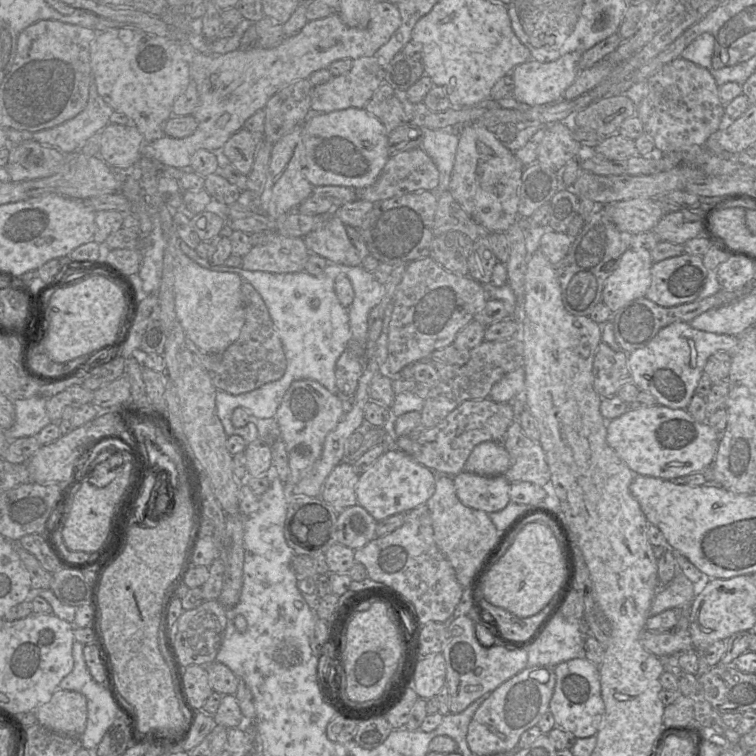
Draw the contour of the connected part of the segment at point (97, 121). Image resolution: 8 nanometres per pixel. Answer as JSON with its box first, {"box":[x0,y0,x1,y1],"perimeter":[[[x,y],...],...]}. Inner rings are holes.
{"box":[6,71,113,154],"perimeter":[[[91,71],[87,104],[74,118],[38,132],[6,129],[6,134],[13,145],[33,140],[68,154],[78,151],[88,138],[102,131],[110,123],[109,119],[112,113],[113,109],[99,95]]]}

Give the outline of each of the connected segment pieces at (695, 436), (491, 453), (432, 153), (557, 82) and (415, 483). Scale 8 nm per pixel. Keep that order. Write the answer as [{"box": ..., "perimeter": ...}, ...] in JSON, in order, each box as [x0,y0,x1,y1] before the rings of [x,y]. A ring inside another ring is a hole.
[{"box":[607,405,719,480],"perimeter":[[[655,405],[629,409],[607,421],[607,443],[636,475],[673,480],[710,467],[719,440],[706,422],[696,421],[687,410]]]},{"box":[464,442,512,473],"perimeter":[[[482,442],[471,451],[464,471],[505,473],[512,465],[512,459],[501,442]]]},{"box":[421,128,459,199],"perimeter":[[[423,128],[421,147],[439,170],[439,184],[430,190],[437,199],[442,192],[449,189],[458,143],[459,134],[456,130]]]},{"box":[510,52,583,106],"perimeter":[[[583,52],[567,53],[555,61],[541,63],[533,58],[517,65],[510,73],[514,82],[512,96],[520,103],[530,106],[557,102],[563,99],[566,89],[579,74],[579,60]]]},{"box":[356,447,437,521],"perimeter":[[[389,447],[366,471],[359,474],[356,483],[357,503],[376,521],[389,516],[407,513],[426,505],[435,490],[437,474],[418,463],[396,447]]]}]

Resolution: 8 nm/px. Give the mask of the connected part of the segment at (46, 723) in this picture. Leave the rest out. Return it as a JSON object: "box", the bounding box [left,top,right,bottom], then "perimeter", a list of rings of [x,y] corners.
{"box":[35,689,88,736],"perimeter":[[[57,689],[50,701],[35,710],[38,723],[56,733],[81,736],[88,717],[86,697],[76,691]]]}

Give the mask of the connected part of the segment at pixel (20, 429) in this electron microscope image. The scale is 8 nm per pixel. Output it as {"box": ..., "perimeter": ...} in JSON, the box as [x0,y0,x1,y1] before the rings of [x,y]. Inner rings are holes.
{"box":[4,396,50,441],"perimeter":[[[33,396],[27,399],[15,399],[15,422],[9,429],[4,430],[8,441],[20,437],[36,435],[42,428],[50,424],[46,411],[46,399],[42,396]]]}

